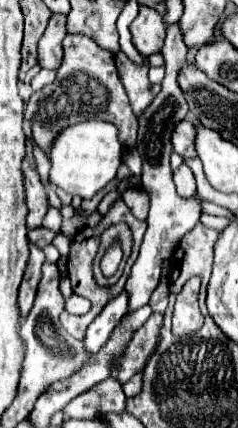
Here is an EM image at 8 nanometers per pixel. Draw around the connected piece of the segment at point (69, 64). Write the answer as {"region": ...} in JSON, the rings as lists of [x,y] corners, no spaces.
{"region":[[[68,34],[64,38],[64,60],[58,68],[56,80],[38,92],[32,92],[26,104],[26,120],[30,124],[32,138],[48,154],[50,144],[54,144],[54,136],[58,136],[66,124],[80,124],[82,120],[100,118],[100,114],[108,114],[108,122],[118,126],[120,142],[124,146],[136,144],[138,122],[134,110],[130,108],[126,90],[122,88],[114,54],[100,48],[88,36]]]}

